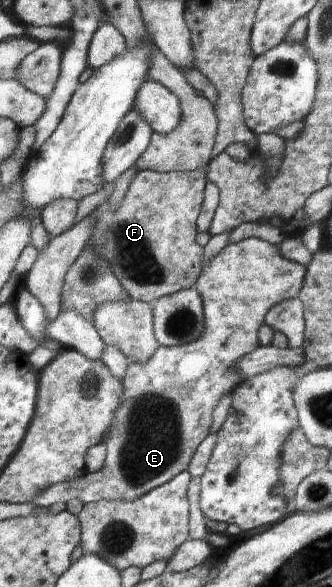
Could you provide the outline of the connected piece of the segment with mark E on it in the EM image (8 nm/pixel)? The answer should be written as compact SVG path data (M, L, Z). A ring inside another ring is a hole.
M249 237L225 246L216 256L209 260L205 274L197 279L195 290L203 296L204 316L206 319L205 334L191 344L183 346L160 346L151 361L145 364L133 364L129 361L124 383L124 396L120 408L116 410L116 418L112 428L104 438L107 447L107 460L99 472L74 478L48 486L39 497L32 502L37 508L48 508L55 502L69 502L73 498L83 504L99 502L100 500L116 500L117 502L135 502L144 497L150 490L164 485L179 473L183 473L191 464L192 456L203 444L211 420L213 410L219 400L240 384L241 378L235 370L237 362L246 354L252 353L260 344L259 332L264 318L276 304L297 297L304 288L308 269L297 262L283 257L279 246L256 237Z

